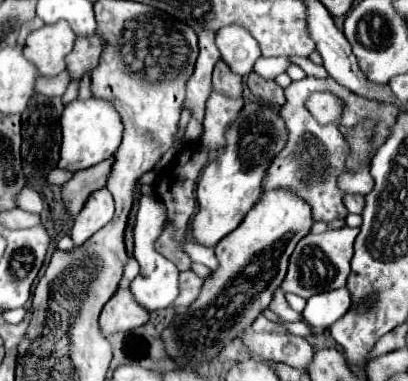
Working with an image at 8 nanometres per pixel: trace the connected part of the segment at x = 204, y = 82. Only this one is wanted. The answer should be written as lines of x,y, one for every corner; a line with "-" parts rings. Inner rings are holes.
202,30
198,40
200,40
200,56
198,56
192,78
188,80
184,108
190,108
192,116
202,120
204,118
204,104
212,92
212,84
210,84
212,82
212,70
214,70
214,64
220,60
220,52
214,44
214,32
212,30

